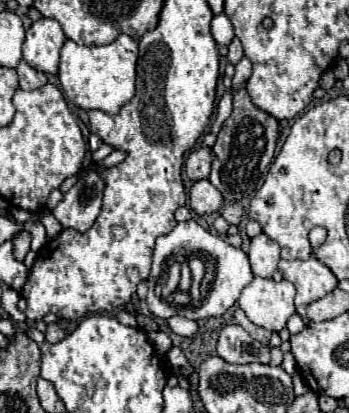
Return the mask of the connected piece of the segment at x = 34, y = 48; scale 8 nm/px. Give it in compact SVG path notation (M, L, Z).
M40 18L30 26L24 40L24 60L34 70L56 74L60 62L60 48L66 42L62 26L52 18Z

